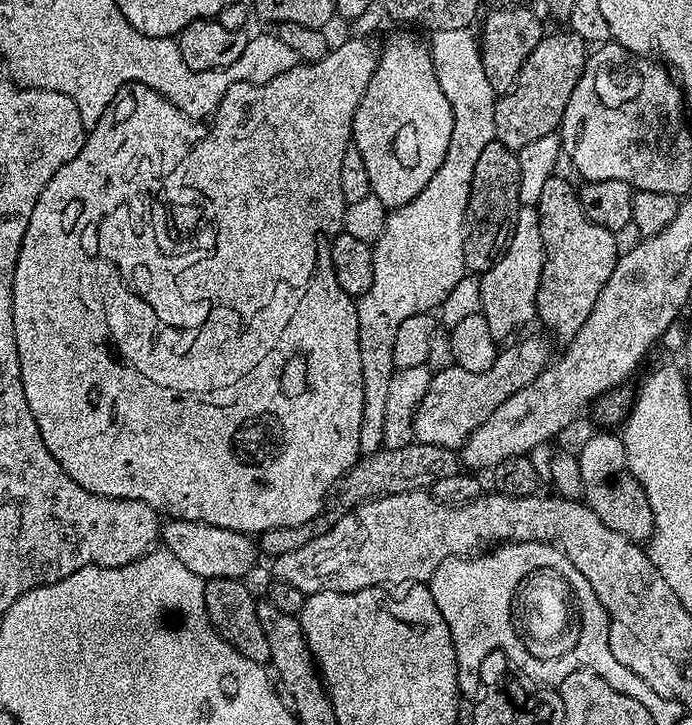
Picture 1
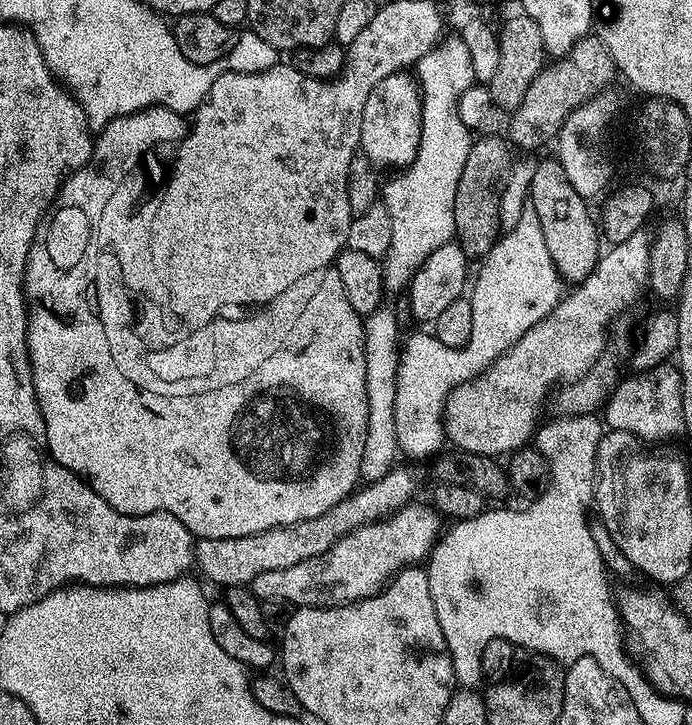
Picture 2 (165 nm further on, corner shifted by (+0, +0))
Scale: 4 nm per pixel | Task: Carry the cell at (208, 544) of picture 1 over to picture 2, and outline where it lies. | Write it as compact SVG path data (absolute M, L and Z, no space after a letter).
M403 466L391 468L386 478L365 483L357 487L338 506L330 506L326 514L318 514L318 518L306 518L297 524L287 524L284 528L271 528L253 536L242 538L222 538L221 540L195 541L197 569L204 571L204 576L221 589L234 586L248 586L258 574L266 574L269 570L286 570L286 566L298 566L298 562L306 562L312 558L326 555L344 536L351 535L364 525L385 520L408 504L413 503L416 492L416 480Z

